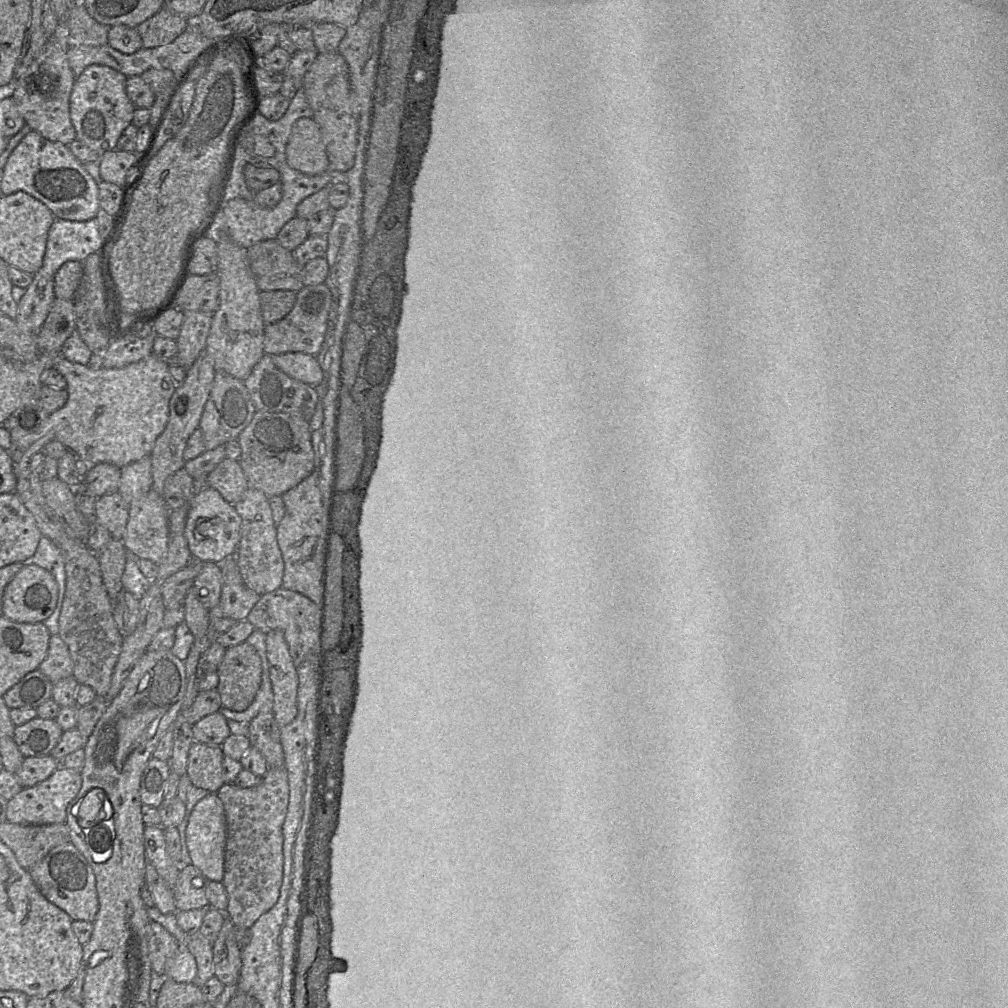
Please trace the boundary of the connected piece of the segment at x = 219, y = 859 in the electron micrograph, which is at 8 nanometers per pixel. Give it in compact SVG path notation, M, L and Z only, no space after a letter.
M208 793L193 808L186 826L186 842L191 864L198 868L209 881L222 882L226 846L226 820L222 801L217 793Z

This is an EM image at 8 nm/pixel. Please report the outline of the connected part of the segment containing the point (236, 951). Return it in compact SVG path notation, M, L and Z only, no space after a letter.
M227 916L213 942L212 951L214 976L225 986L235 984L242 966L241 947L235 938L235 925Z

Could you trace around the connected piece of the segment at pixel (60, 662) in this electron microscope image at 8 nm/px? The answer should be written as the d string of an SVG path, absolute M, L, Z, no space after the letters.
M51 635L46 658L38 669L54 684L73 675L73 662L66 643L58 635Z

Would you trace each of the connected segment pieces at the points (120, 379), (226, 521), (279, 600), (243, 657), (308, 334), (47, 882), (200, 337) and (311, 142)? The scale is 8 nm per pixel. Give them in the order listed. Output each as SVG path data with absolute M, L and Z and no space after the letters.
M151 354L122 368L92 370L59 355L54 368L66 379L67 402L50 413L36 432L24 436L14 446L12 442L9 453L16 477L21 470L28 469L32 456L43 451L51 440L60 441L90 466L110 463L123 468L151 455L156 439L167 425L169 401L177 386L167 361Z
M209 486L199 490L190 503L186 519L185 537L193 559L221 564L235 555L241 538L241 518L234 505L226 502L221 494Z
M280 587L260 597L247 621L265 634L273 630L281 631L296 667L307 660L319 661L322 610L309 598Z
M248 642L226 649L217 670L219 683L216 688L220 695L221 706L228 710L245 711L257 694L262 682L262 663L255 648Z
M325 283L303 286L296 293L292 310L281 320L266 324L264 328L263 351L267 355L298 352L317 355L327 329L327 320L332 303L332 295Z
M72 842L54 847L28 872L43 896L65 911L73 921L94 921L98 912L95 876L85 857Z
M185 311L183 314L180 334L176 339L177 362L185 370L188 370L205 352L213 314L199 311Z
M311 117L299 118L293 125L286 146L288 165L306 175L329 170L322 133Z

